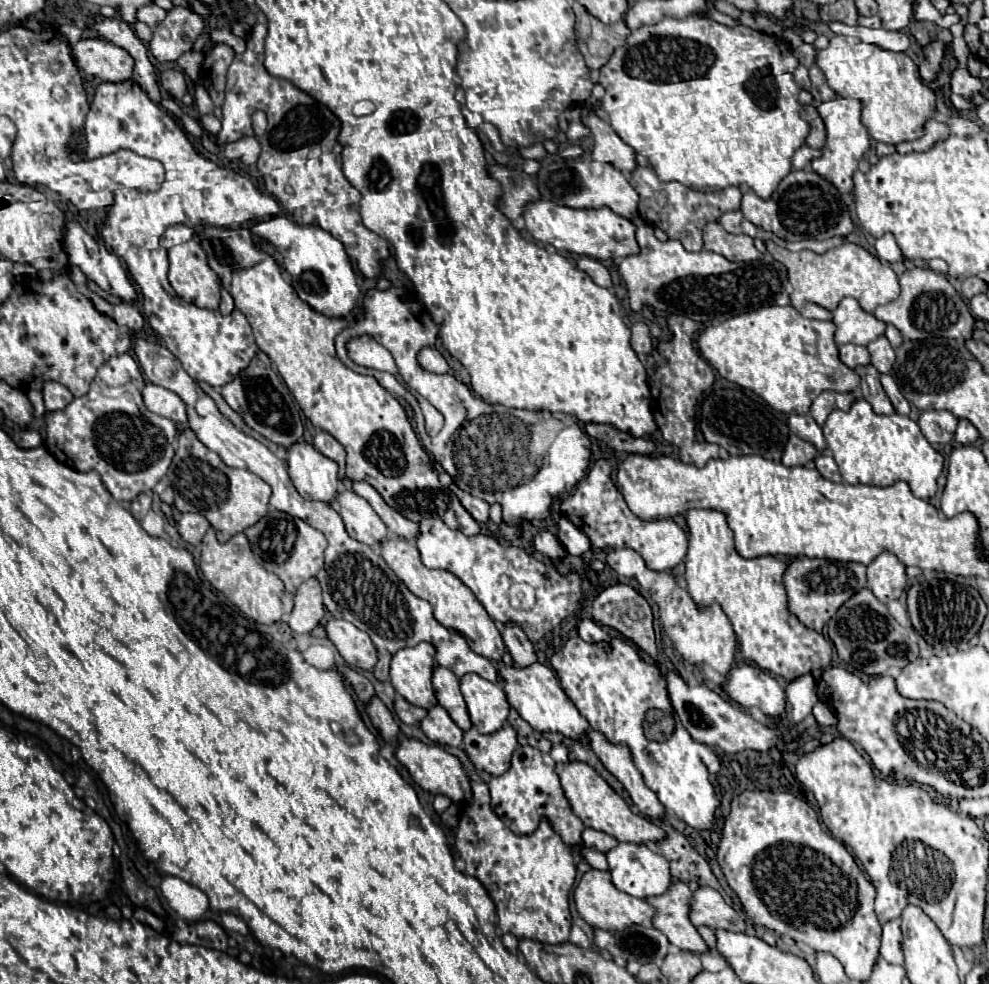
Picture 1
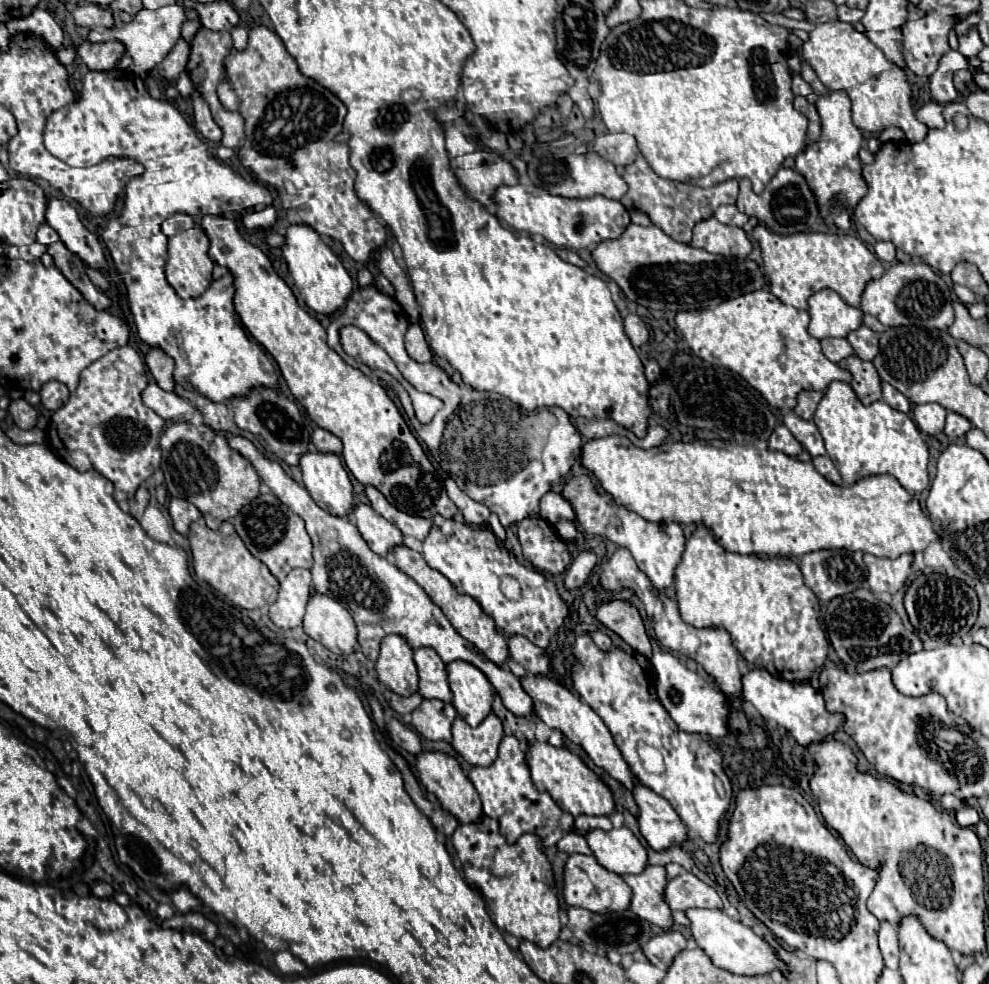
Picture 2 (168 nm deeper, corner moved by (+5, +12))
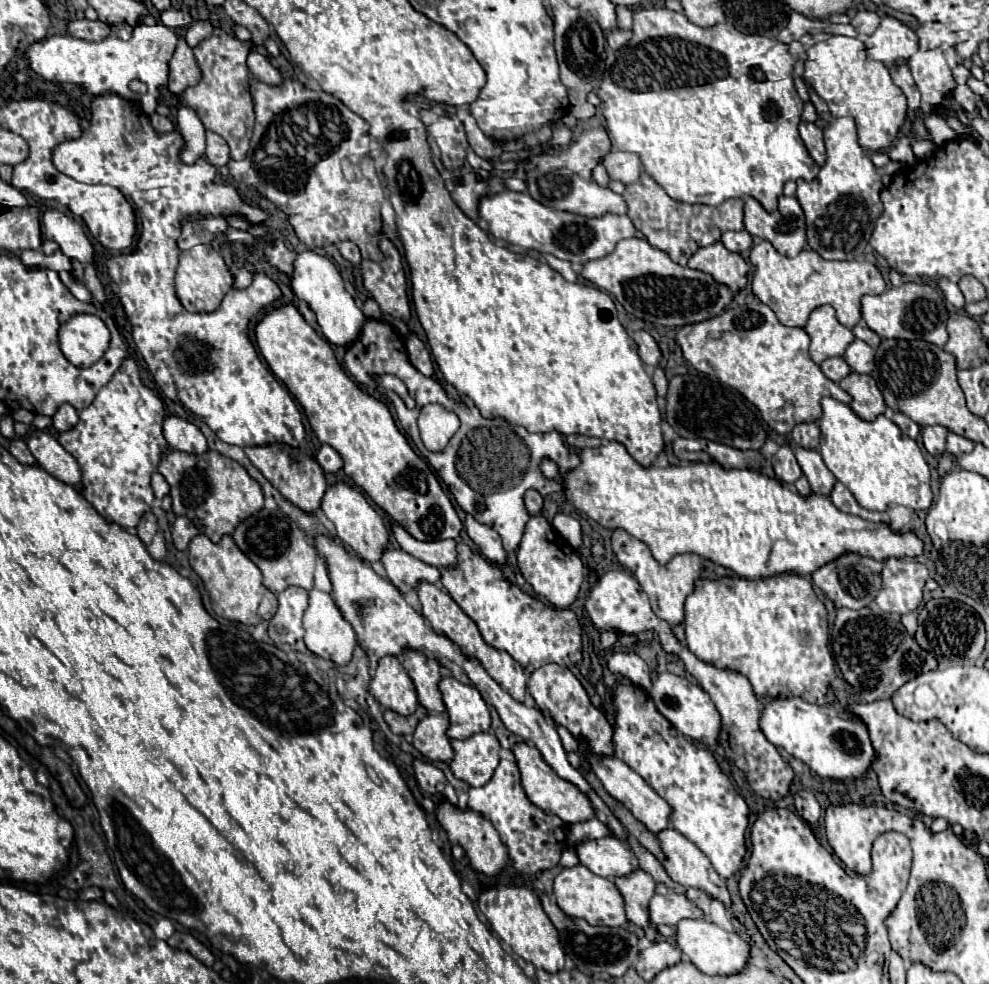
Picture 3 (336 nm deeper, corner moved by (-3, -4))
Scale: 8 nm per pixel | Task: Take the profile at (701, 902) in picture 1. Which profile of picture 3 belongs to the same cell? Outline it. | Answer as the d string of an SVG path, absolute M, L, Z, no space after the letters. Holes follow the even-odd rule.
M668 892L666 896L656 894L650 900L650 920L654 926L660 924L676 926L684 918L698 918L696 904L690 902L684 894L676 894L676 892Z

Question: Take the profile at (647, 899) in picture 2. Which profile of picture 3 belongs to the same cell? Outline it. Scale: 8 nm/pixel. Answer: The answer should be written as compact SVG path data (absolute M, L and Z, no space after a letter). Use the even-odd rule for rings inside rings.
M636 870L632 876L616 878L614 884L620 890L620 894L624 896L628 920L642 928L650 926L648 904L650 904L652 896L656 894L654 878L650 874L646 874L644 870Z

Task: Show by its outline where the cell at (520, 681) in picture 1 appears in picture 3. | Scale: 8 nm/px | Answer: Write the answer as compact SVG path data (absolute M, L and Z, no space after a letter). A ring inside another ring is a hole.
M578 736L578 752L580 752L580 758L590 766L590 770L600 778L602 786L606 788L606 792L610 796L614 796L616 800L620 800L650 832L660 832L664 828L668 828L668 816L670 816L670 806L666 800L662 800L644 780L640 774L636 774L626 762L622 762L620 758L616 756L604 756L604 754L594 754L590 748L588 748L588 740L584 736Z

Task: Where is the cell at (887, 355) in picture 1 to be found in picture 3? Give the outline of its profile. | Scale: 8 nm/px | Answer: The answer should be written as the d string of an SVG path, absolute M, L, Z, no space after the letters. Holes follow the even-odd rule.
M854 340L846 354L844 360L850 364L850 368L858 374L870 374L874 370L874 354L876 350L868 344L864 344L864 340Z

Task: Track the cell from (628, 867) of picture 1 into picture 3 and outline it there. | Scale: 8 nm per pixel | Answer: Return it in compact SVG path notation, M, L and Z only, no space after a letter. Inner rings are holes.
M614 836L588 840L580 844L576 852L580 864L584 864L588 870L602 878L630 876L632 872L638 870L638 864L632 858L632 850L628 850L628 846Z

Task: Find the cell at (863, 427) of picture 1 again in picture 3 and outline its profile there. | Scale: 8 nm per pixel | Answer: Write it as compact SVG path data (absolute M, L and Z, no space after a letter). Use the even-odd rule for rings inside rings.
M830 396L822 400L822 410L824 414L818 422L822 430L820 454L828 470L836 476L836 480L840 480L830 492L830 500L838 510L872 522L888 522L890 518L884 510L892 506L902 504L912 510L930 508L934 498L930 488L930 468L916 440L900 432L900 428L886 416L866 422L856 416L848 404Z

